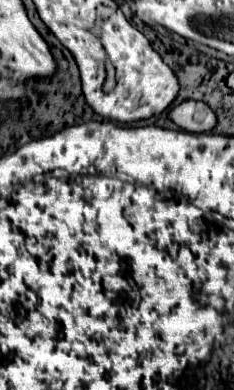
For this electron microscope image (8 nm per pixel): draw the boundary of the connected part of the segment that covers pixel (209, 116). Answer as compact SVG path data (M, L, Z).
M195 100L173 106L169 118L189 132L211 132L217 126L217 114L213 108L205 102Z

